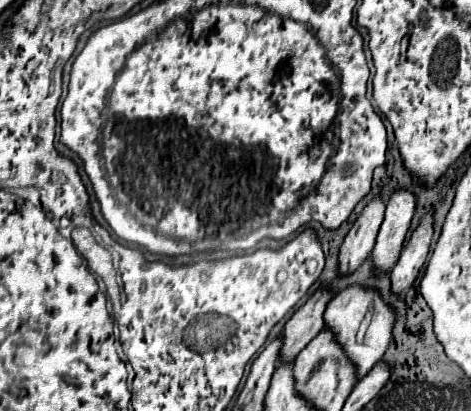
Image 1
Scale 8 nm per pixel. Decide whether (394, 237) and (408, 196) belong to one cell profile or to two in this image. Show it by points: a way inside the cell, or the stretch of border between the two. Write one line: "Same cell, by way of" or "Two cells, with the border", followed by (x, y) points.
Same cell, by way of (401, 217)

